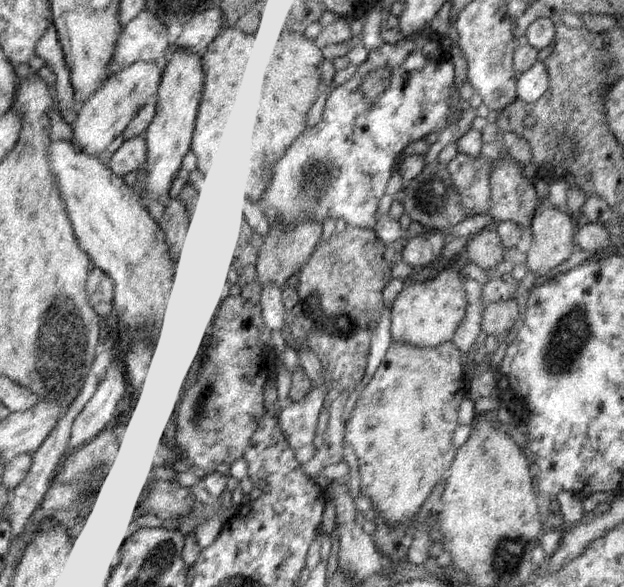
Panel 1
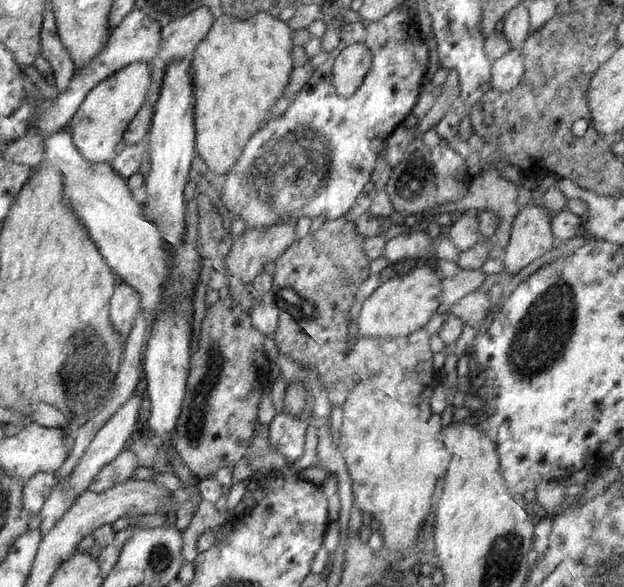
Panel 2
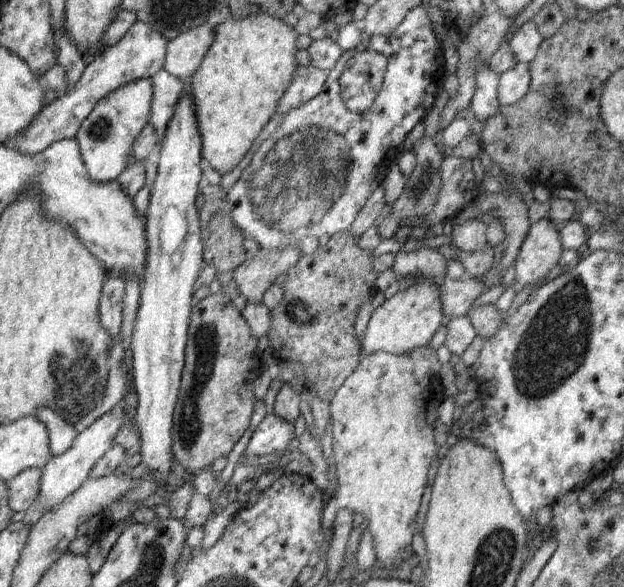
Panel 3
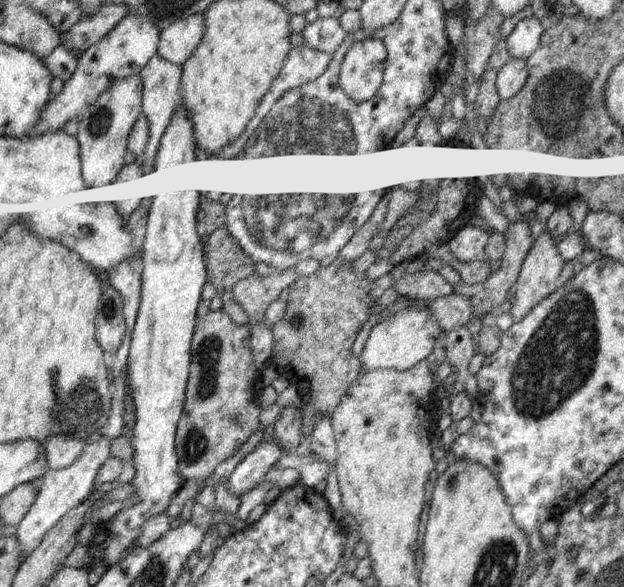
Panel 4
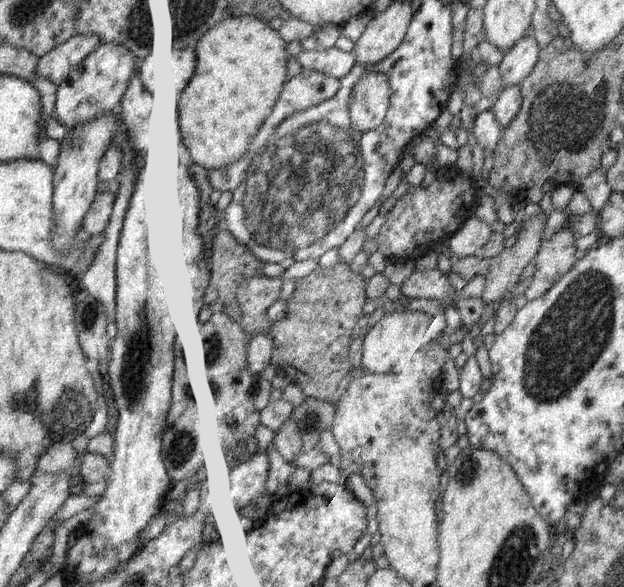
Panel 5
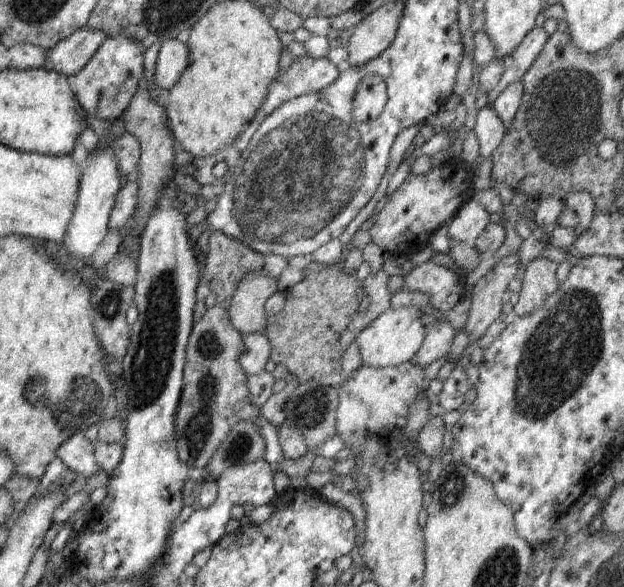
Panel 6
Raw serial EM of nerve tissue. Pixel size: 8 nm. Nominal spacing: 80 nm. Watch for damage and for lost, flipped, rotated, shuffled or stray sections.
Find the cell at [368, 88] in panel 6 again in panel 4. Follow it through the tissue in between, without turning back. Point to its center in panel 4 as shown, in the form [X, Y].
[363, 68]

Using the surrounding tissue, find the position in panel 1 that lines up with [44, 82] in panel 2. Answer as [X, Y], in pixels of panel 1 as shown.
[44, 86]

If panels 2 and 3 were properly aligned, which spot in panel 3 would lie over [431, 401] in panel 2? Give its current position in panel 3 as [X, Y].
[440, 409]

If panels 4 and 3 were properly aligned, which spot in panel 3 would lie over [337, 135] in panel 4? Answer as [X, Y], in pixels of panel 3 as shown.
[338, 152]

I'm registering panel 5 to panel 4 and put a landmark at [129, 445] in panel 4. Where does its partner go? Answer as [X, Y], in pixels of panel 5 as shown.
[114, 445]

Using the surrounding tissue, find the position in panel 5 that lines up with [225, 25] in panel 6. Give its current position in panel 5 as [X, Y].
[224, 35]

